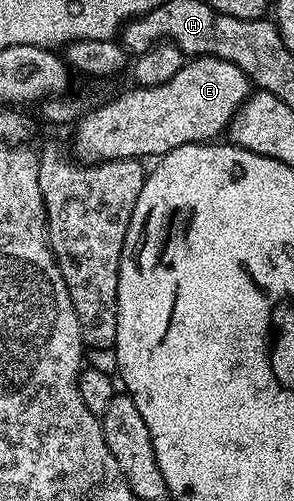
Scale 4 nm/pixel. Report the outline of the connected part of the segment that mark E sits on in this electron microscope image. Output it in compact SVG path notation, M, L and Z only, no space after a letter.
M193 57L184 60L181 69L160 85L132 88L128 93L123 93L96 109L88 108L83 116L74 122L76 149L73 149L73 153L80 162L116 161L126 157L158 159L164 153L182 145L214 142L218 138L215 136L230 126L233 115L253 92L251 80L245 75L245 71L241 71L241 67L237 67L237 63L229 63L216 57Z

